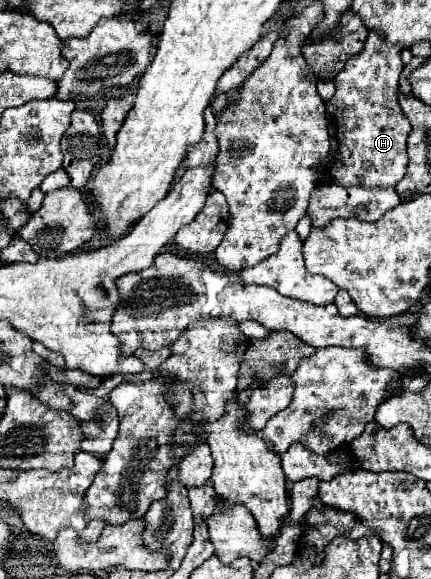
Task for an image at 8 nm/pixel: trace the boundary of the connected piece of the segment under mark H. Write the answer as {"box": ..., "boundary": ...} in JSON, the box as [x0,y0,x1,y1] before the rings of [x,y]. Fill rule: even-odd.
{"box":[327,31,411,187],"boundary":[[[369,31],[365,49],[345,63],[345,69],[337,73],[335,95],[327,101],[327,125],[331,137],[331,153],[329,153],[329,175],[331,181],[343,187],[363,185],[397,185],[405,177],[407,169],[407,135],[411,131],[411,123],[405,113],[399,109],[397,91],[399,91],[399,75],[403,71],[403,61],[399,57],[403,45],[391,45],[381,35]]]}

